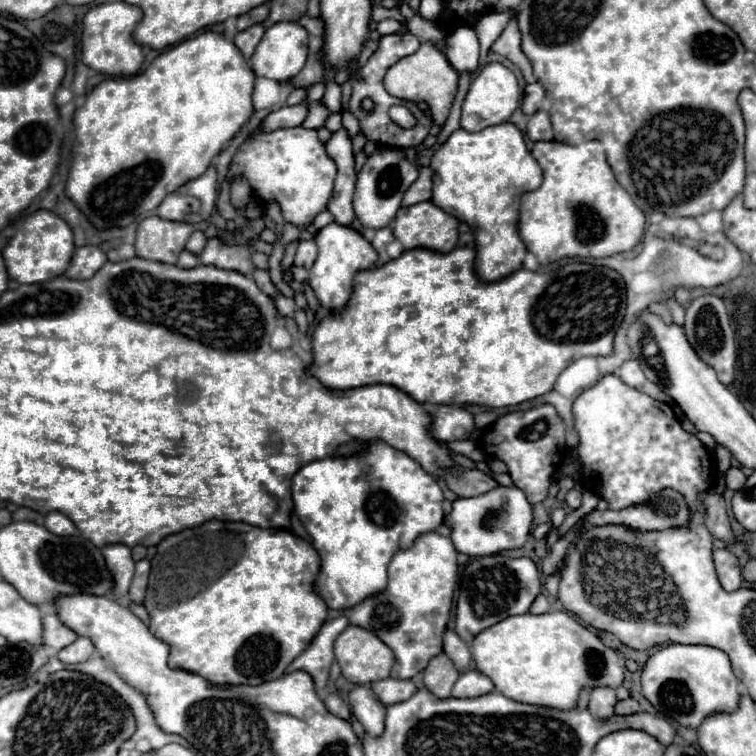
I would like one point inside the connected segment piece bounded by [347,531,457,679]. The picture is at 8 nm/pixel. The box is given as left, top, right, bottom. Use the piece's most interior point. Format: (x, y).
(410, 614)

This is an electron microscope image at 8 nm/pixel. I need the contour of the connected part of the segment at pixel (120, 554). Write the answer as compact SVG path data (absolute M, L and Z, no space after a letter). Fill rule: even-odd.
M107 545L101 549L101 553L105 555L105 563L109 567L109 573L113 575L113 597L127 595L135 571L131 549L125 545Z

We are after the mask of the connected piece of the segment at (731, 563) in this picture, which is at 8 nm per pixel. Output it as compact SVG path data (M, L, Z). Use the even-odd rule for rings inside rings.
M717 549L717 551L713 551L713 561L715 561L715 569L719 575L721 587L725 591L739 589L743 575L741 575L741 567L739 567L737 557L727 549Z

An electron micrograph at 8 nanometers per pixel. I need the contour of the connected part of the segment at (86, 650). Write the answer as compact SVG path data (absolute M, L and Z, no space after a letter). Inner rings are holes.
M79 637L75 643L63 647L57 657L59 657L59 661L63 661L63 663L67 663L67 665L83 663L83 661L89 659L89 655L93 653L93 649L95 649L95 647L93 647L93 643L91 643L89 639Z

